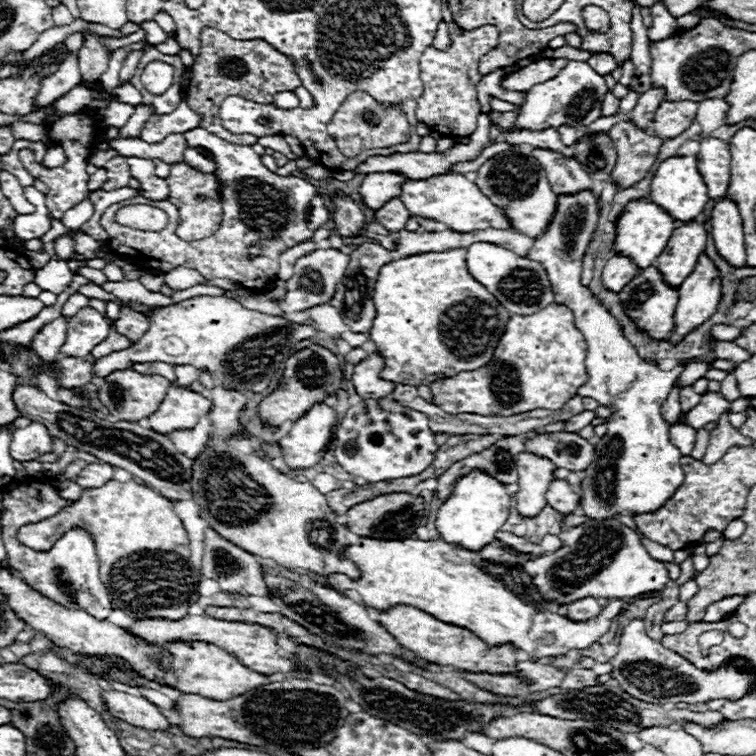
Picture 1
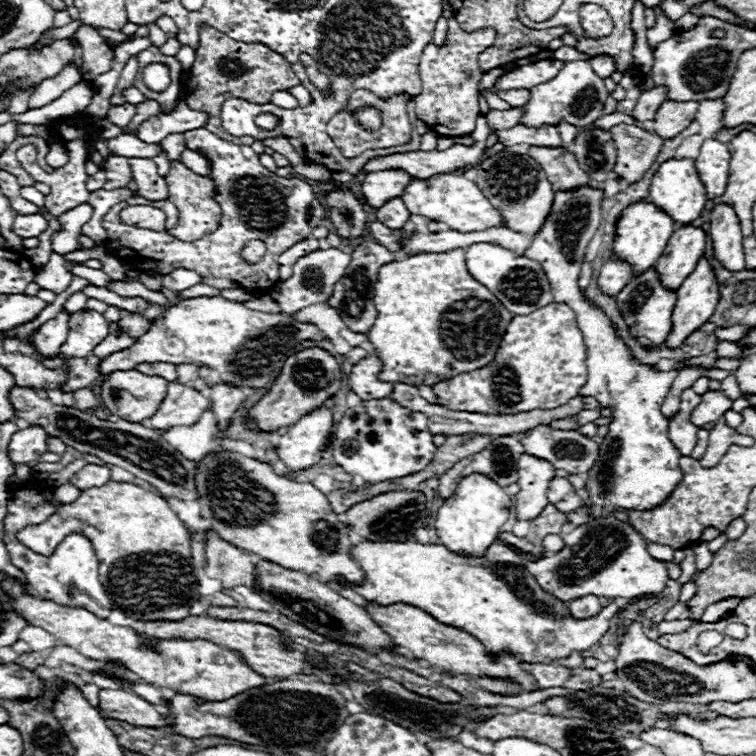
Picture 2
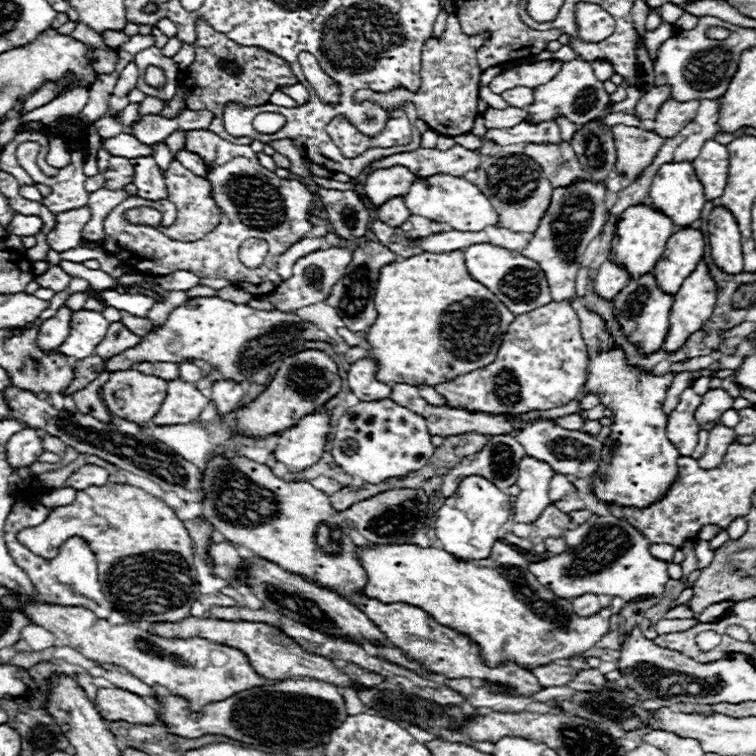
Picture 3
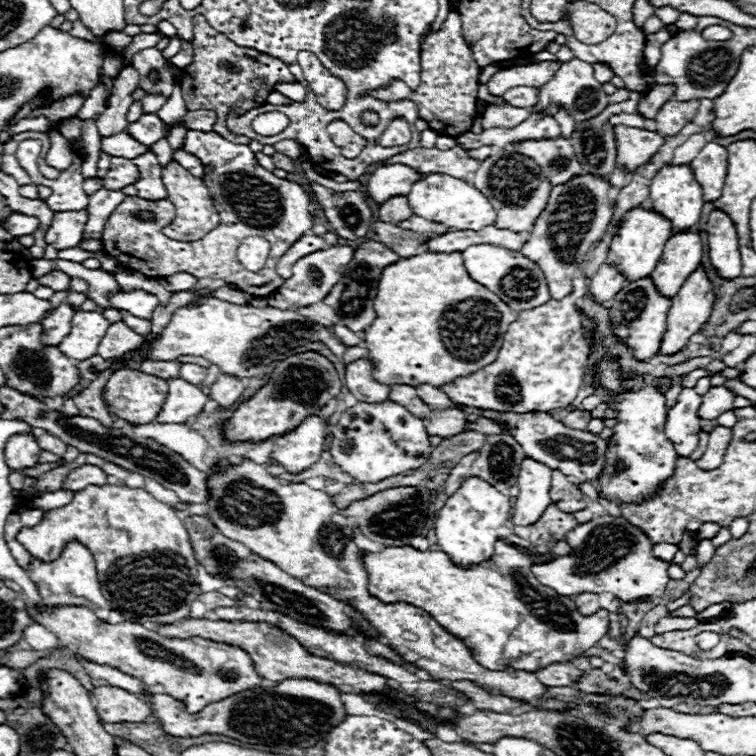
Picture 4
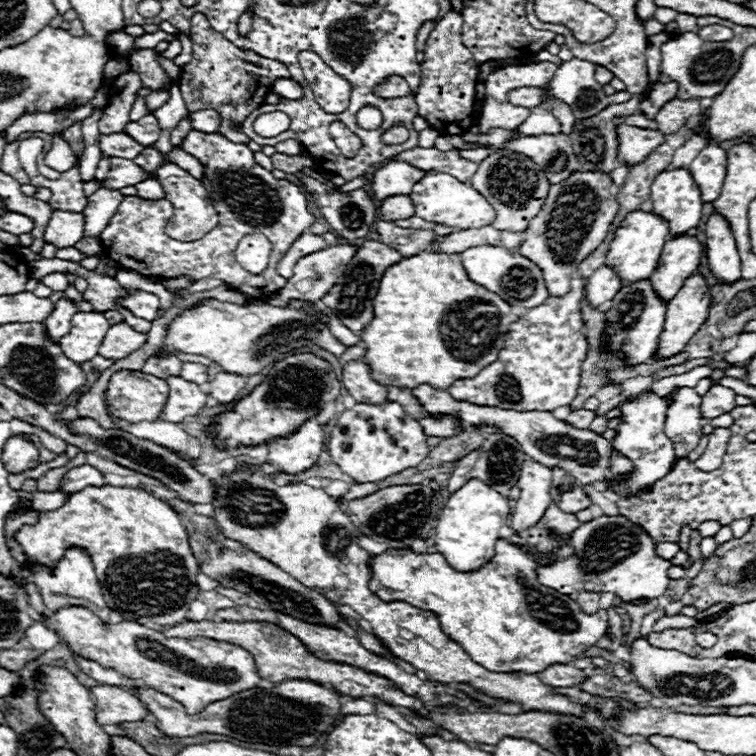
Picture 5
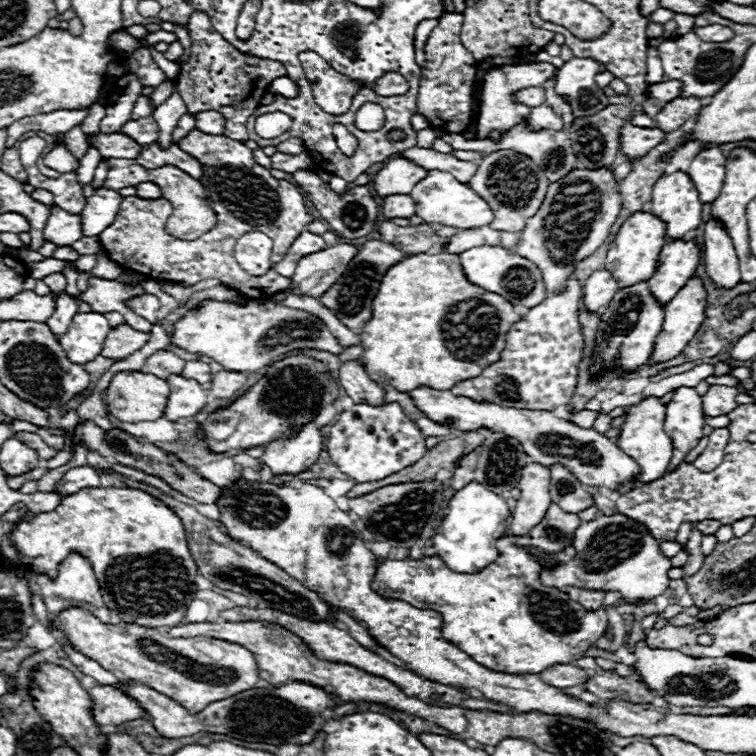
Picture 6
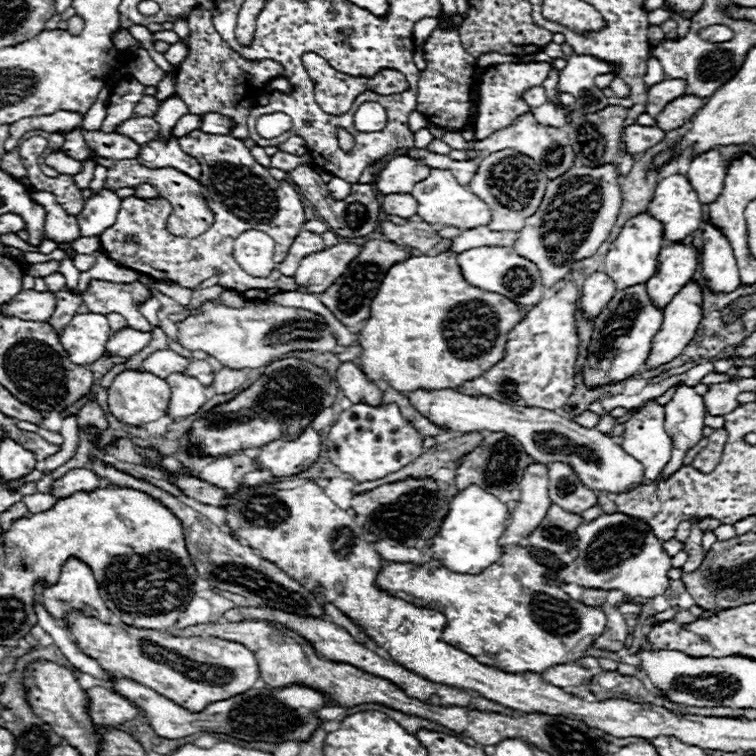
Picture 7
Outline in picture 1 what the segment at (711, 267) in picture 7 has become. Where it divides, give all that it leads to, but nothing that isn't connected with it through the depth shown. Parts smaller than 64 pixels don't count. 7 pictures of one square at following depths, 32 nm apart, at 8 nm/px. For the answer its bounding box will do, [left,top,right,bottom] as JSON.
[710,200,746,268]

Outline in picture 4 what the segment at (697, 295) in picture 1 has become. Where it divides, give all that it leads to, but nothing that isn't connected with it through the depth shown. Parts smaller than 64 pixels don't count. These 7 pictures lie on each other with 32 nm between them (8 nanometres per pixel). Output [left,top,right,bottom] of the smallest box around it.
[660,266,714,356]

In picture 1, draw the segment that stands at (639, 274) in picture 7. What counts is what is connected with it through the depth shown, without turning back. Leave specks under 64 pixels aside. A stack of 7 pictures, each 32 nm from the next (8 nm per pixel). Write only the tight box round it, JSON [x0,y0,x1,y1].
[614,198,680,270]

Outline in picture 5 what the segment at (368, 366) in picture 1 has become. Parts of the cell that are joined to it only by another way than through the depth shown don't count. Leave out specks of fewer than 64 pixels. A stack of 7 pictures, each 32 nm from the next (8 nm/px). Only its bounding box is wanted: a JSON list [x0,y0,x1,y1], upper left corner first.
[342,360,386,402]

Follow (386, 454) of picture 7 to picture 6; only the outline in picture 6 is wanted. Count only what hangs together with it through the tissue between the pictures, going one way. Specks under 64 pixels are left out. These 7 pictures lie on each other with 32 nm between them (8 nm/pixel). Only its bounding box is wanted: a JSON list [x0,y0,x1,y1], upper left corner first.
[326,402,426,482]

